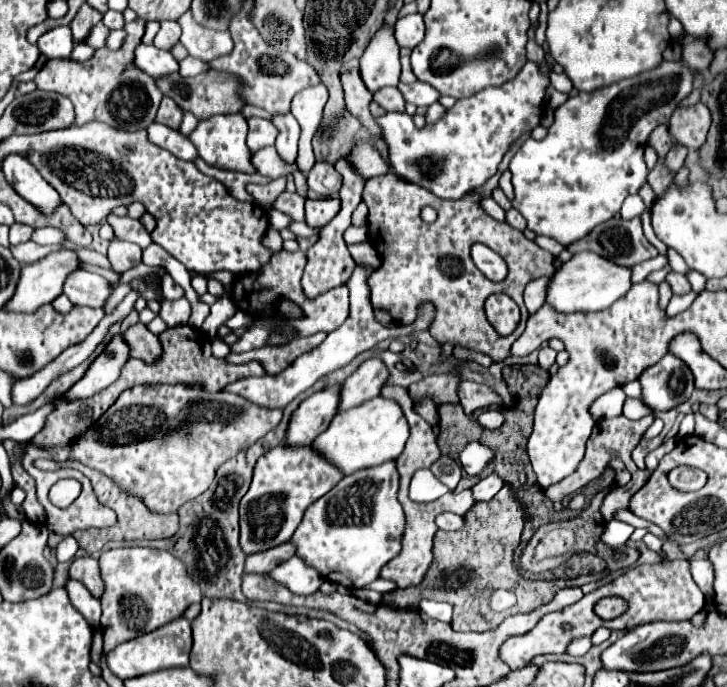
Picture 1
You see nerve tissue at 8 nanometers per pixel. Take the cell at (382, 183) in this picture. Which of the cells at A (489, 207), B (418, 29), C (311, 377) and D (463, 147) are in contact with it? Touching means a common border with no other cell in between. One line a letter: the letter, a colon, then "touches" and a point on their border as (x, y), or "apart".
A: touches (488, 213)
B: apart
C: touches (417, 314)
D: touches (430, 191)

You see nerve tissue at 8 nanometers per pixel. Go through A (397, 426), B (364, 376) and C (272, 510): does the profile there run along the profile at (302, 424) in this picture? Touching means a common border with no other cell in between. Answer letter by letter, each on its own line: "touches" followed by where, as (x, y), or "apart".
A: touches (325, 428)
B: touches (338, 398)
C: touches (295, 446)

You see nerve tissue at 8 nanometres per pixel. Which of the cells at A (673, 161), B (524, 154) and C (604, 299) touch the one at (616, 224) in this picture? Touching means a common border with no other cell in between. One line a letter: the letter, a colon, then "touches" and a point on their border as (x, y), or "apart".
A: apart
B: touches (590, 231)
C: touches (603, 257)

